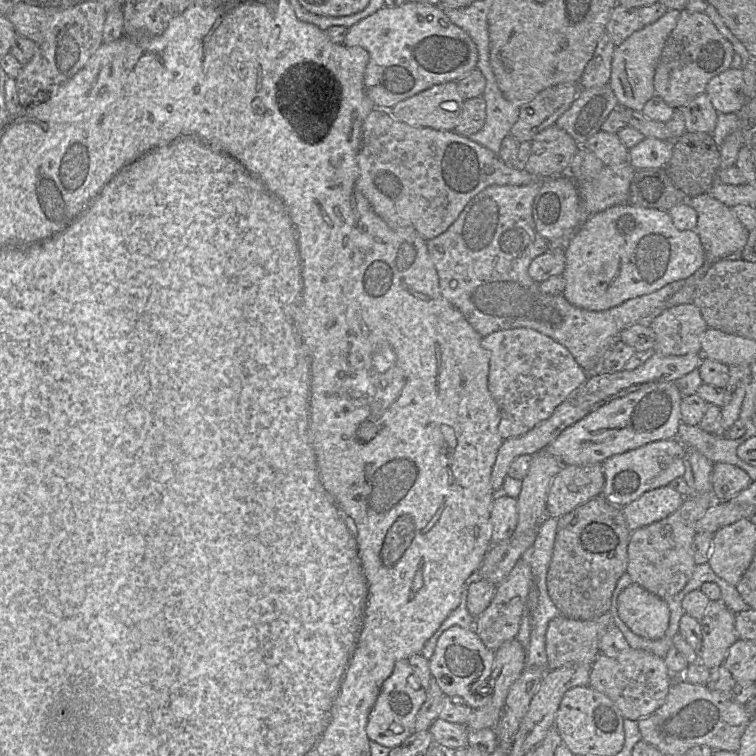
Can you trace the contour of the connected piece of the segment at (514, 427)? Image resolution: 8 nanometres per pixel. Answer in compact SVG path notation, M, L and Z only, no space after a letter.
M531 328L493 332L482 338L481 345L490 353L488 389L499 408L498 432L504 440L519 437L547 420L554 410L588 379L587 373L566 347Z

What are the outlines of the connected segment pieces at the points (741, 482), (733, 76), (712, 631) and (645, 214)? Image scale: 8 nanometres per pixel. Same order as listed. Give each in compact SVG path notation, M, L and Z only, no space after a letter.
M714 463L712 469L712 493L716 501L731 501L746 489L752 479L742 469L727 463Z
M729 68L709 80L705 94L718 113L739 113L747 103L743 70Z
M710 601L700 620L702 645L699 662L710 670L721 666L729 648L739 639L735 630L735 614L721 601Z
M621 204L591 215L565 245L565 279L562 295L572 305L589 311L604 311L671 283L685 280L705 263L705 253L695 230L678 230L669 212Z

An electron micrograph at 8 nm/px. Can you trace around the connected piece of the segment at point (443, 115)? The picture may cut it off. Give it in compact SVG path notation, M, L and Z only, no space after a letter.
M446 82L402 100L391 109L382 110L388 110L394 118L411 126L454 131L464 101L457 82Z

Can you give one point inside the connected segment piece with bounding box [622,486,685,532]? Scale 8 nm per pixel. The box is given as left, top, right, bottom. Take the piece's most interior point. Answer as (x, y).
(655, 505)

